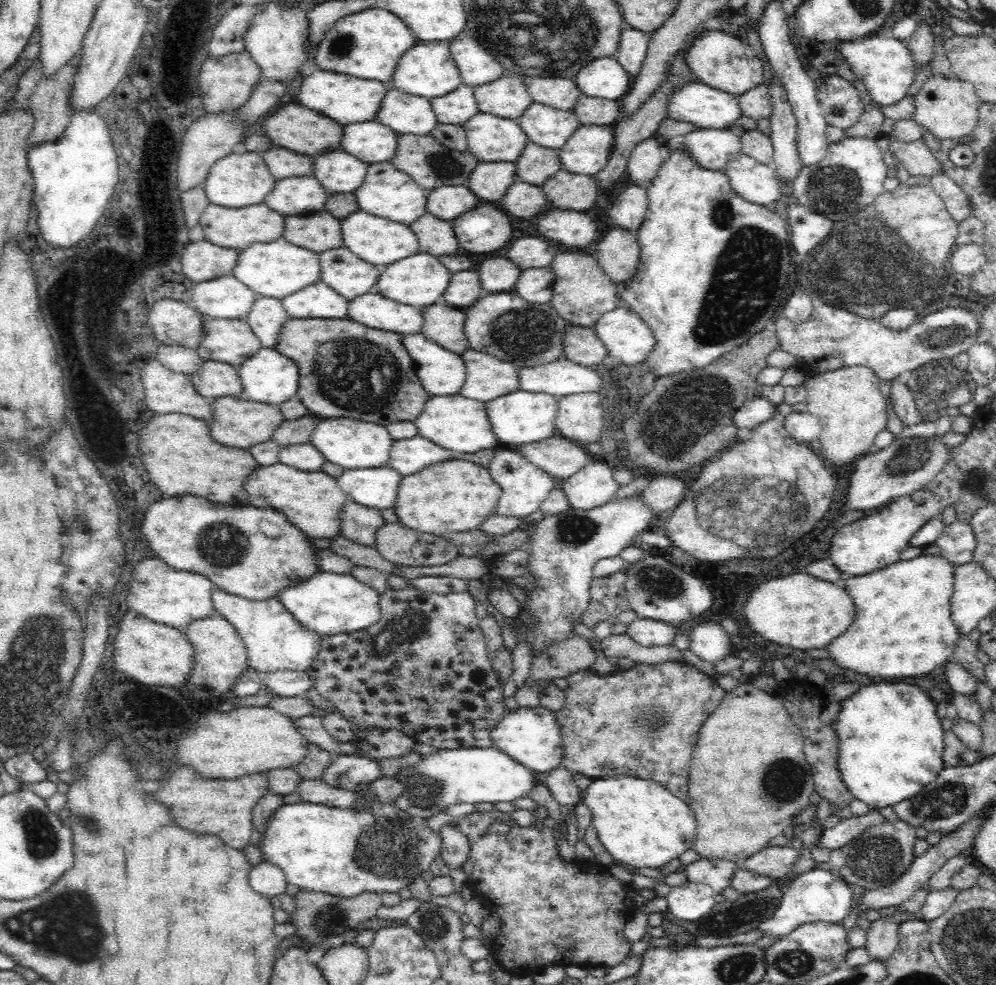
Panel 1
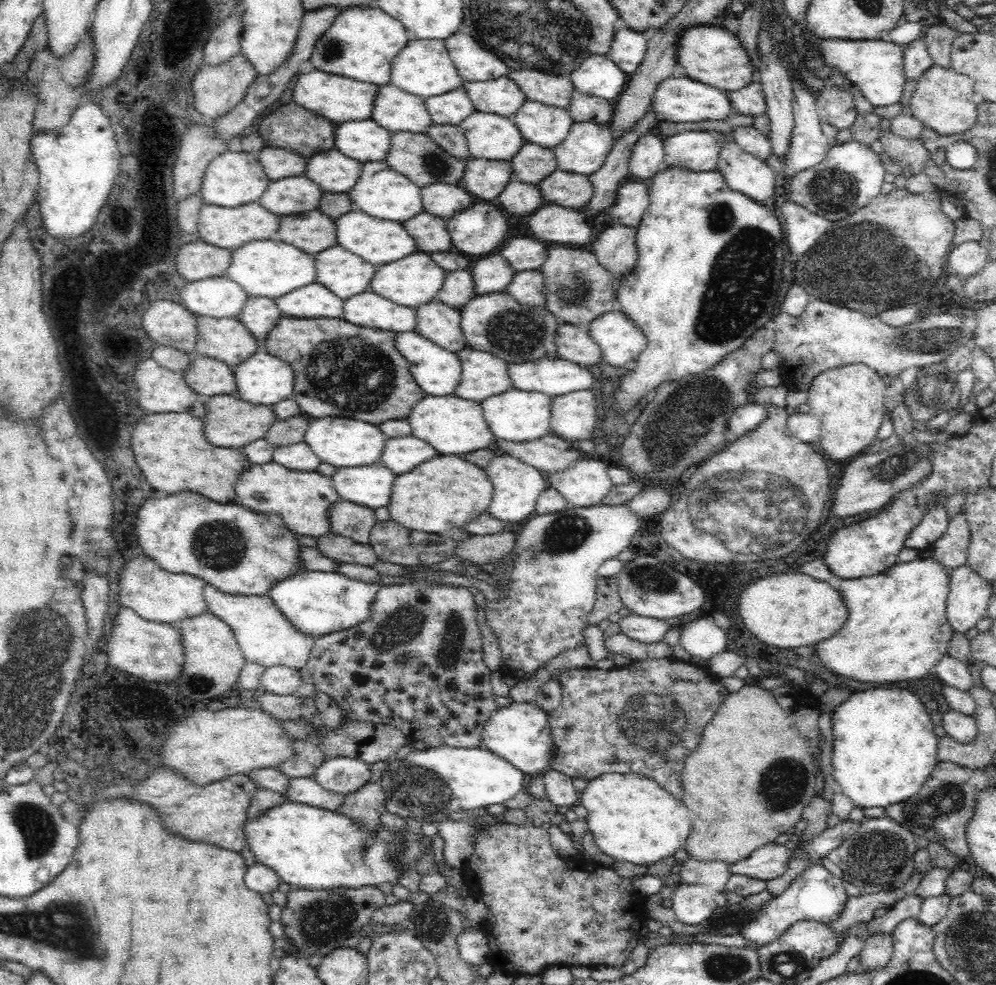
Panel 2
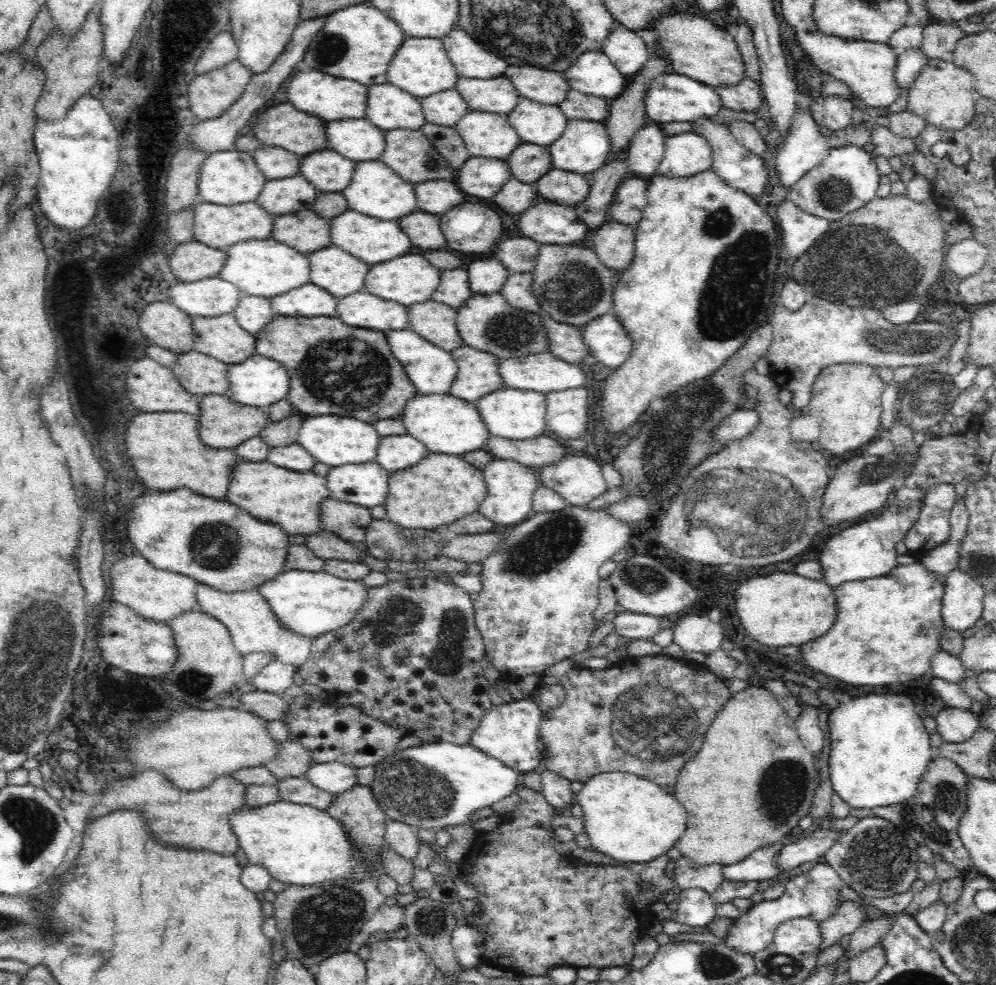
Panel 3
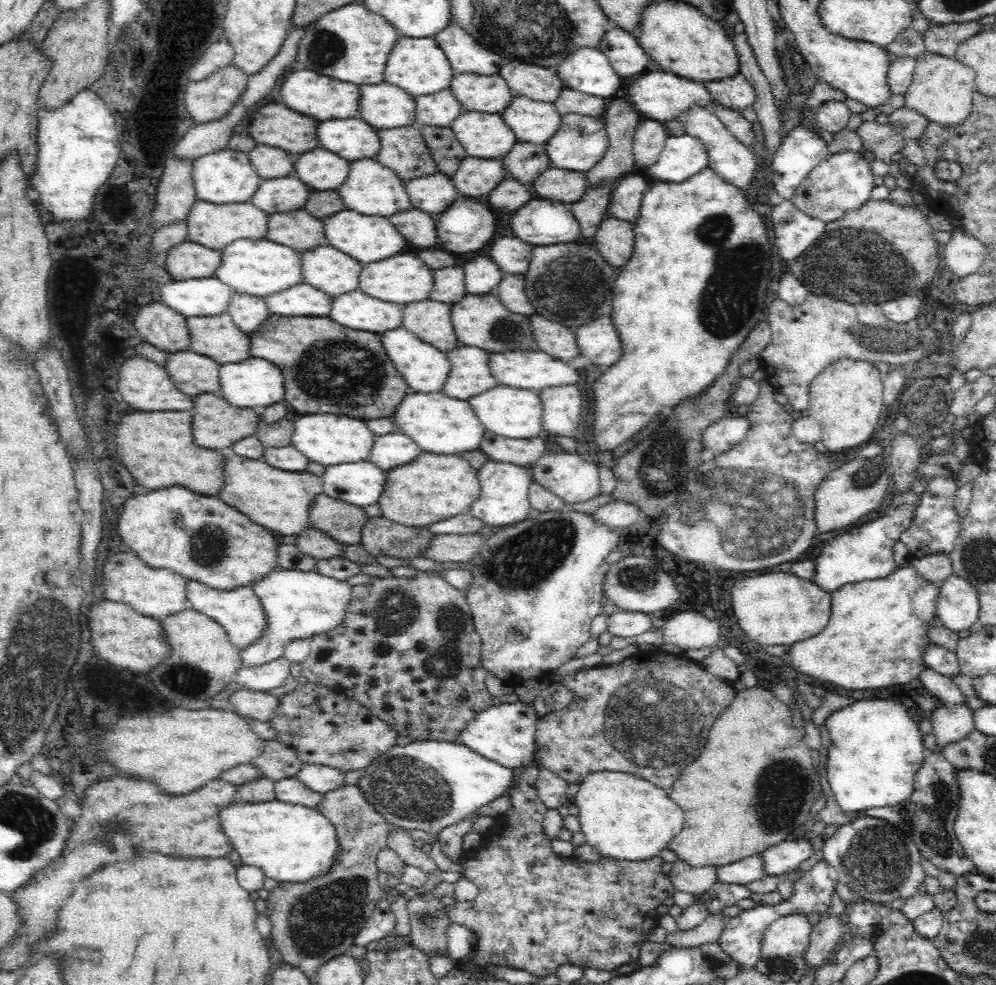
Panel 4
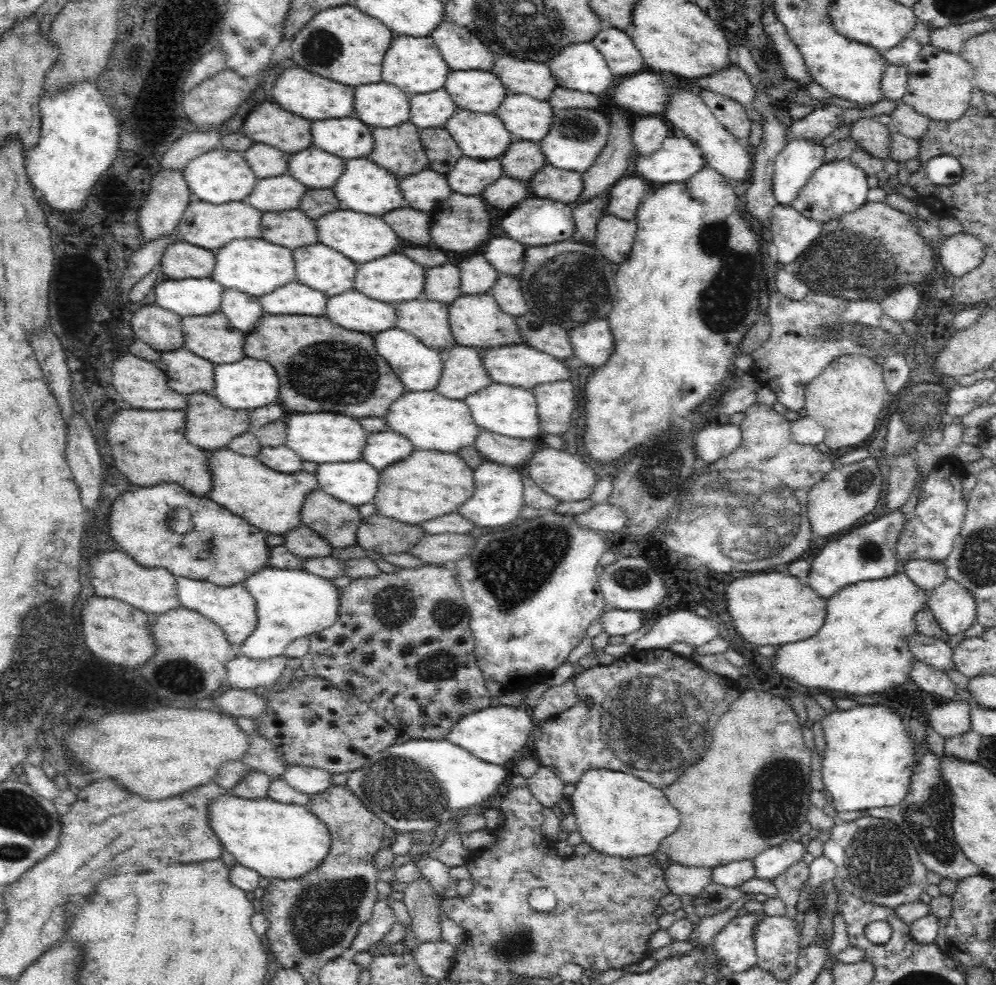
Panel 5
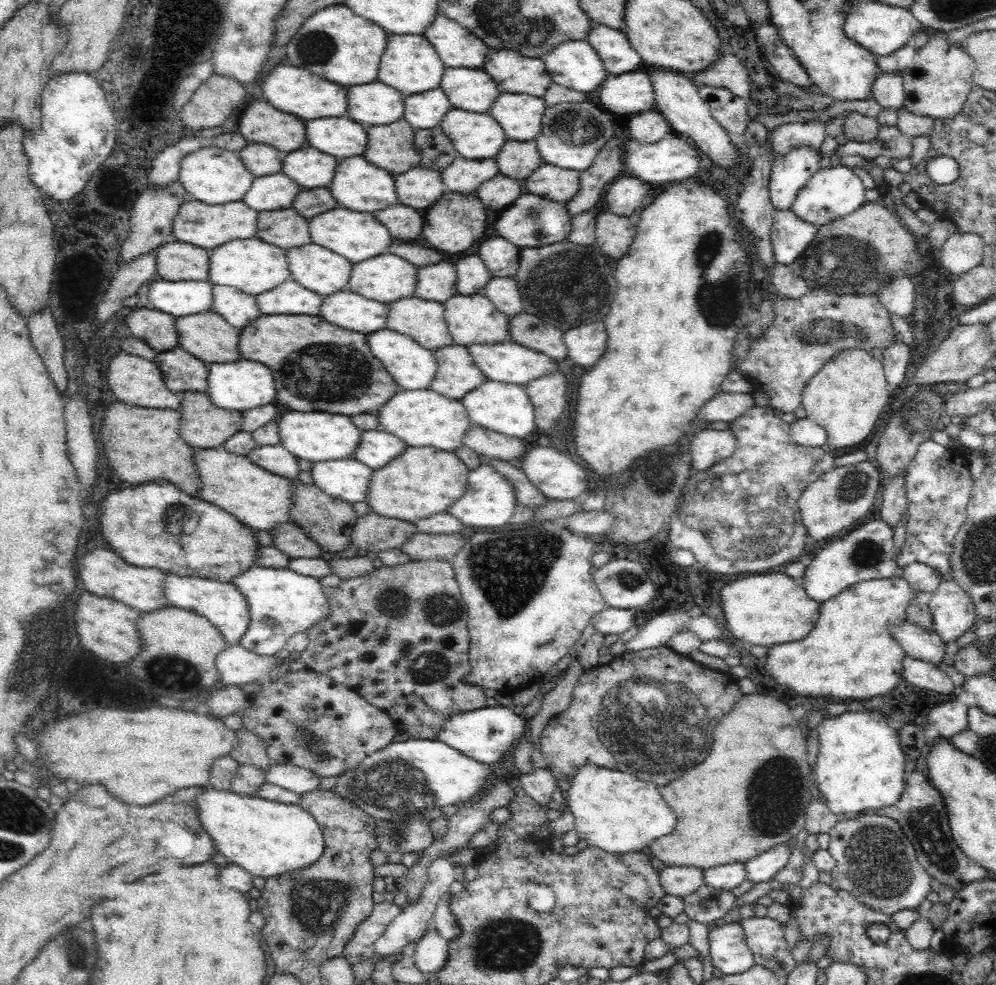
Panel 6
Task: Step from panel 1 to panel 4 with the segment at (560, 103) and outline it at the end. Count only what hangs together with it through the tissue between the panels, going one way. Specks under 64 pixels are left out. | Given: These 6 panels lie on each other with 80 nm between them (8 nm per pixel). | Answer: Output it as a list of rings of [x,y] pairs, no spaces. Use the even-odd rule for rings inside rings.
[[[512,58],[501,65],[499,74],[515,96],[527,96],[535,101],[553,103],[566,88],[554,68],[524,64]]]

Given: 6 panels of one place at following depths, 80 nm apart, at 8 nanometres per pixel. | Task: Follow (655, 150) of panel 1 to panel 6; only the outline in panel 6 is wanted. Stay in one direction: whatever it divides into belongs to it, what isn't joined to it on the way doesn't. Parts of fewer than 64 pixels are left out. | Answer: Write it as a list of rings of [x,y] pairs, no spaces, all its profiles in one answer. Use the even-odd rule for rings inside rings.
[[[656,110],[638,113],[628,122],[630,136],[639,142],[656,143],[674,133],[669,122]]]

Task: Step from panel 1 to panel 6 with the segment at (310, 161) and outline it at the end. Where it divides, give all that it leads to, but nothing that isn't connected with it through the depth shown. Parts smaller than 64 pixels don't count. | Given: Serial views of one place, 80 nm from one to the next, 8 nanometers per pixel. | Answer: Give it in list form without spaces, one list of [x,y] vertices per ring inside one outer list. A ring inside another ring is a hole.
[[[250,142],[238,153],[242,163],[255,177],[279,173],[286,155],[269,144]]]

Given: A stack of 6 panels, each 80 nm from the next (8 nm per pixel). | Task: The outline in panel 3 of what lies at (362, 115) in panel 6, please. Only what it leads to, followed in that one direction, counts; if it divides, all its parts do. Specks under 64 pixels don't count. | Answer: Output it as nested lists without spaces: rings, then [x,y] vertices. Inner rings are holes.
[[[390,83],[367,87],[365,118],[385,132],[392,129],[421,130],[428,123],[421,110],[421,99]]]

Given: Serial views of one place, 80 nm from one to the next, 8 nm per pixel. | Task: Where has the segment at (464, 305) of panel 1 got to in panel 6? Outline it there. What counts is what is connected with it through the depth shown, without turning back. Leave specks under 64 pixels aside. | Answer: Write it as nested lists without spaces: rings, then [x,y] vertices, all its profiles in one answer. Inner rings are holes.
[[[442,260],[438,264],[425,265],[417,269],[414,296],[422,300],[444,303],[458,294],[454,263]]]

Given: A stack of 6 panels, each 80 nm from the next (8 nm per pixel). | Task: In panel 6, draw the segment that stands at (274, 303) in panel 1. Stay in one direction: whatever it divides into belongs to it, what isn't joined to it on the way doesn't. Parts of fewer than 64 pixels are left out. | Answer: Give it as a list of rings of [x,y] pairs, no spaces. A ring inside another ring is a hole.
[[[215,285],[213,288],[212,312],[223,316],[226,322],[239,331],[246,328],[256,316],[262,315],[254,295],[234,287]]]

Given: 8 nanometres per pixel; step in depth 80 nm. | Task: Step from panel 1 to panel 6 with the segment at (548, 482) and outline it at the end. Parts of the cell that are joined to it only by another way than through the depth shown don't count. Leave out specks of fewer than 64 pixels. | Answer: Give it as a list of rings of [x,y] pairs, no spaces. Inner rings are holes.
[[[487,461],[469,472],[469,485],[464,496],[447,508],[465,526],[476,528],[498,528],[510,523],[516,501],[516,489]]]

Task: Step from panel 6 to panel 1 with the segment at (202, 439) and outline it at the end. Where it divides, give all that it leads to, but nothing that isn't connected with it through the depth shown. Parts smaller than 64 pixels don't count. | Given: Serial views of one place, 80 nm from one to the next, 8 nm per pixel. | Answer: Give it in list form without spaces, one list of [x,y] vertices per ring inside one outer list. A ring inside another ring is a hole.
[[[225,396],[212,400],[213,420],[209,422],[211,437],[218,443],[237,449],[249,449],[273,438],[274,433],[284,422],[282,411],[278,406],[253,402],[238,396]]]

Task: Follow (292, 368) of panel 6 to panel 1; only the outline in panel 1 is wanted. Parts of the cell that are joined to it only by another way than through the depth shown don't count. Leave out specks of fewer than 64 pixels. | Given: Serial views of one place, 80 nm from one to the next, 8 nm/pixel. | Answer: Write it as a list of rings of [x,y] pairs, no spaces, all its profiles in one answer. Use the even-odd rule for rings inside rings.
[[[288,319],[283,324],[274,349],[280,352],[280,355],[294,360],[294,364],[300,368],[300,388],[296,398],[303,403],[309,415],[318,420],[345,417],[375,423],[382,427],[396,422],[415,423],[417,416],[432,396],[422,387],[416,373],[415,362],[404,347],[402,336],[395,332],[372,330],[362,326],[362,360],[360,360],[356,340],[358,332],[360,326],[352,324],[352,320]]]

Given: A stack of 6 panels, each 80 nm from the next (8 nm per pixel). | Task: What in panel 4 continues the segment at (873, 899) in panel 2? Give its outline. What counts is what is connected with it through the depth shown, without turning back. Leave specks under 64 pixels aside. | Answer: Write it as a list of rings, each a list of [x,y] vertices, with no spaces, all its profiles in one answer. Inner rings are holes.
[[[846,910],[841,916],[821,917],[813,926],[811,941],[805,950],[807,968],[814,968],[831,956],[833,951],[840,946],[844,933],[850,934],[849,917]]]

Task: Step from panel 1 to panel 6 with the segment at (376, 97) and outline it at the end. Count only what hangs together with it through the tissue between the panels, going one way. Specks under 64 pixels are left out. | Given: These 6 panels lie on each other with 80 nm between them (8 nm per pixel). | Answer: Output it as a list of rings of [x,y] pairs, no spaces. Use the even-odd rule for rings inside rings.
[[[275,66],[270,76],[262,84],[266,101],[274,108],[294,114],[304,121],[319,119],[320,117],[344,117],[347,116],[348,87],[333,83],[315,75],[309,70],[302,70],[296,66]]]

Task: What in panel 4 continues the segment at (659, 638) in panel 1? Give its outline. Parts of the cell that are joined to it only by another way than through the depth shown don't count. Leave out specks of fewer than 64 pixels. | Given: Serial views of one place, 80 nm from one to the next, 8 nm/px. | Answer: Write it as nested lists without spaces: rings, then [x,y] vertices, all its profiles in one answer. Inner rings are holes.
[[[618,610],[608,617],[606,630],[614,636],[632,641],[638,635],[648,632],[650,628],[654,629],[649,614]]]

